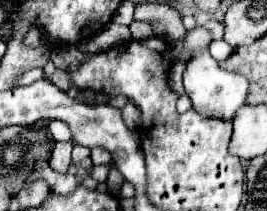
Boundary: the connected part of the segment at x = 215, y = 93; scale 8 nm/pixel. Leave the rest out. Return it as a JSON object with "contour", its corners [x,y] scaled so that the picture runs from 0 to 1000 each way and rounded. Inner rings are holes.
{"contour":[[[783,232],[730,251],[700,289],[685,393],[693,393],[693,431],[708,469],[723,479],[723,517],[775,555],[873,564],[880,526],[925,488],[925,374],[910,355],[880,355],[880,346],[828,327],[820,299],[783,261]]]}

